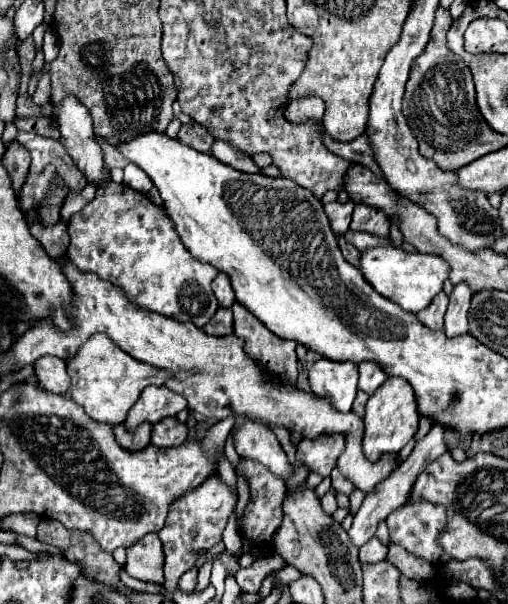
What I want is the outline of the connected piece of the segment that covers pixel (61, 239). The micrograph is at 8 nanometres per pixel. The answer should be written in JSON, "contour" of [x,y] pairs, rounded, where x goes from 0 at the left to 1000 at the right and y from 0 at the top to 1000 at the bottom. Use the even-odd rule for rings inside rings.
{"contour":[[[69,366],[69,373],[61,376],[61,389],[77,399],[77,406],[100,429],[120,429],[136,409],[132,369],[124,366],[116,366],[108,376],[85,376]]]}

